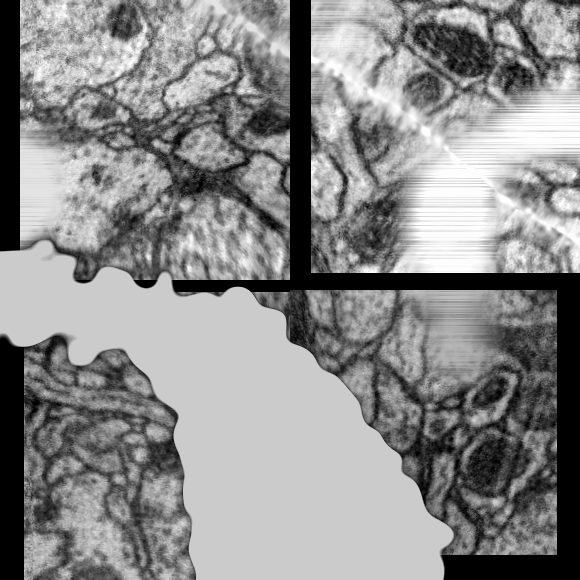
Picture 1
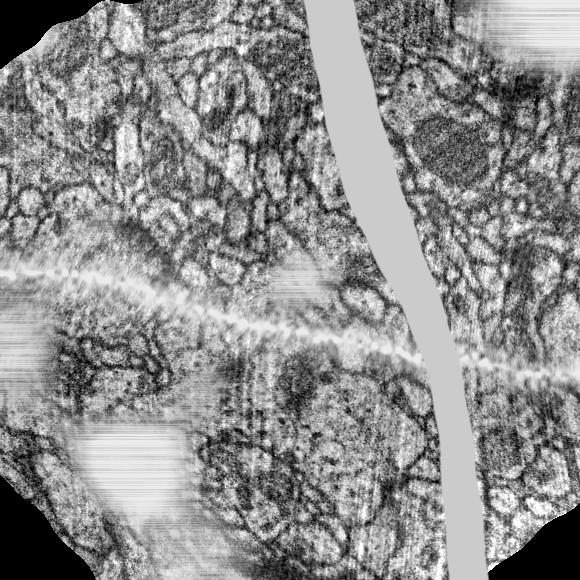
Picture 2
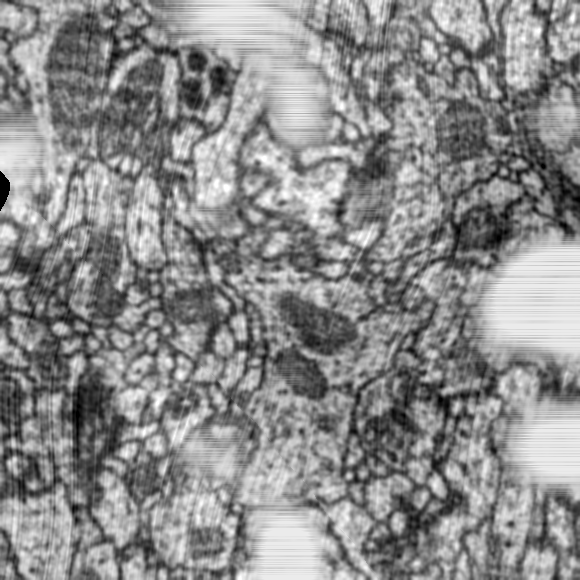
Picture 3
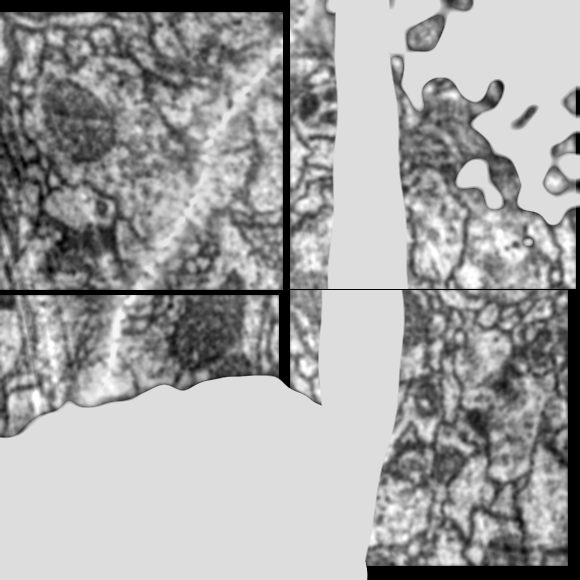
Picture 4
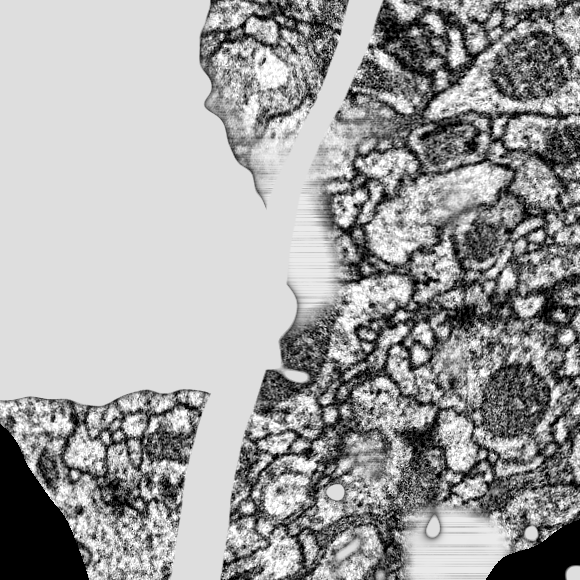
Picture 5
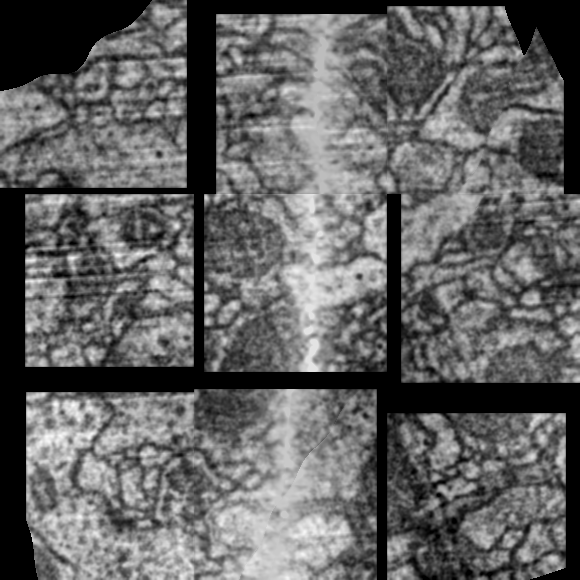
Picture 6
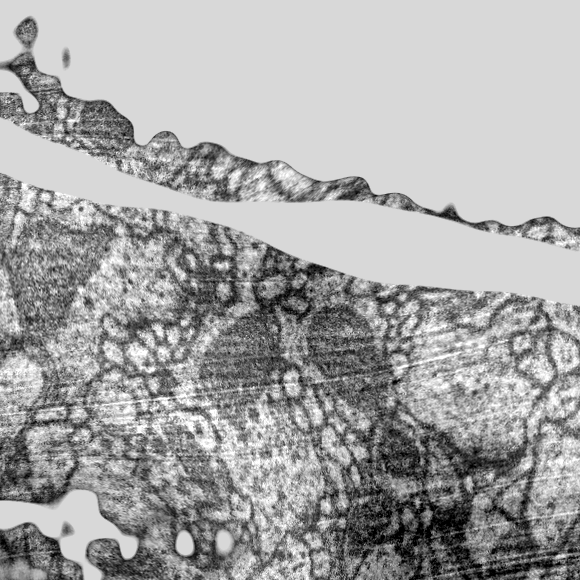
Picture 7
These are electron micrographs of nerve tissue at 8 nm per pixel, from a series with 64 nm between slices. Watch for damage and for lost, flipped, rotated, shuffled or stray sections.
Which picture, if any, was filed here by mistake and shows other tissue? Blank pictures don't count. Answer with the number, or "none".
1

